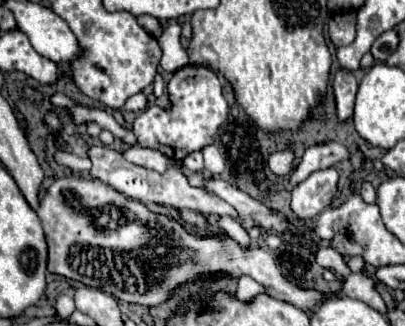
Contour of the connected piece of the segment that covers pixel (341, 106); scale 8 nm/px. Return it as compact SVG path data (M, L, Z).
M340 69L334 75L332 87L334 87L334 99L336 99L336 115L338 115L338 119L352 117L354 97L356 97L356 89L358 89L356 77L350 71Z

